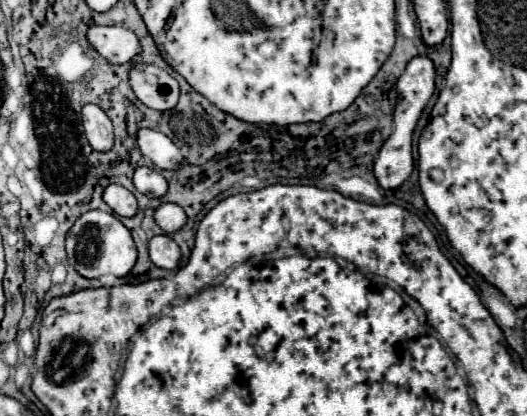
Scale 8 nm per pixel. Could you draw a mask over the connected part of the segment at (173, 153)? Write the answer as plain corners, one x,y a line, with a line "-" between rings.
140,129
138,131
138,145
146,159
150,159
158,169
174,171
182,165
184,157
180,149
174,145
170,137
154,129

